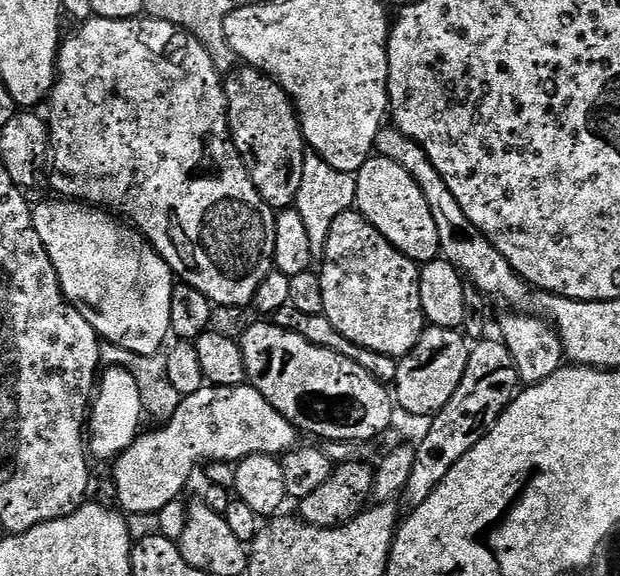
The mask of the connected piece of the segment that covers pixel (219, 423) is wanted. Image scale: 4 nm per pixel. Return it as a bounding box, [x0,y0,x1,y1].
[113,386,297,517]

